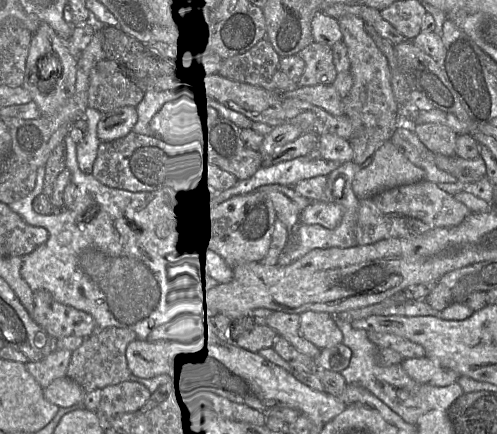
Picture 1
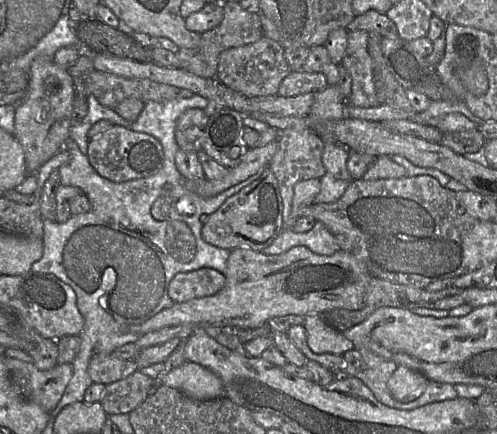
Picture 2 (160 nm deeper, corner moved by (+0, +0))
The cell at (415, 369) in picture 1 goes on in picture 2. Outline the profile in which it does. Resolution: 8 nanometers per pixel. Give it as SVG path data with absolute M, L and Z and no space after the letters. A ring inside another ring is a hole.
M399 365L388 380L388 389L398 401L410 402L425 391L428 382L423 373Z

